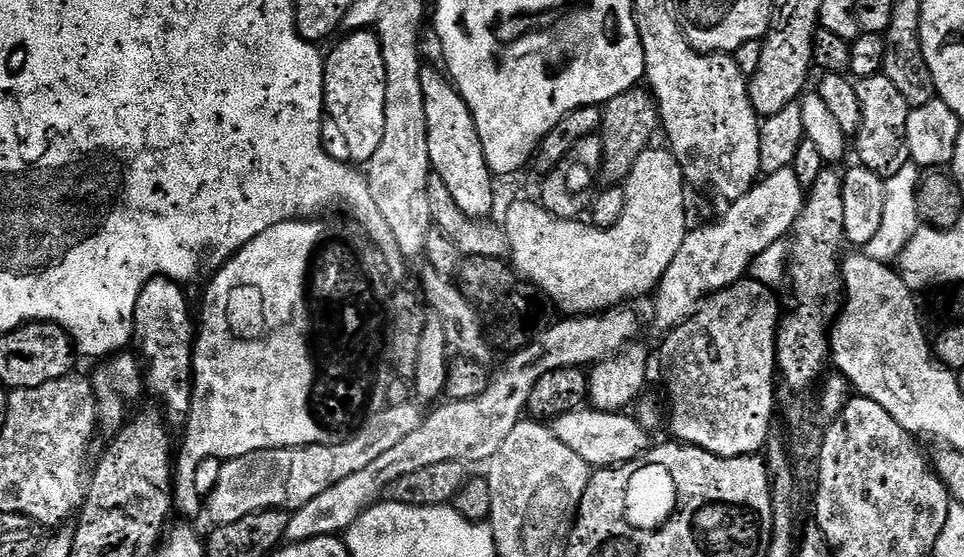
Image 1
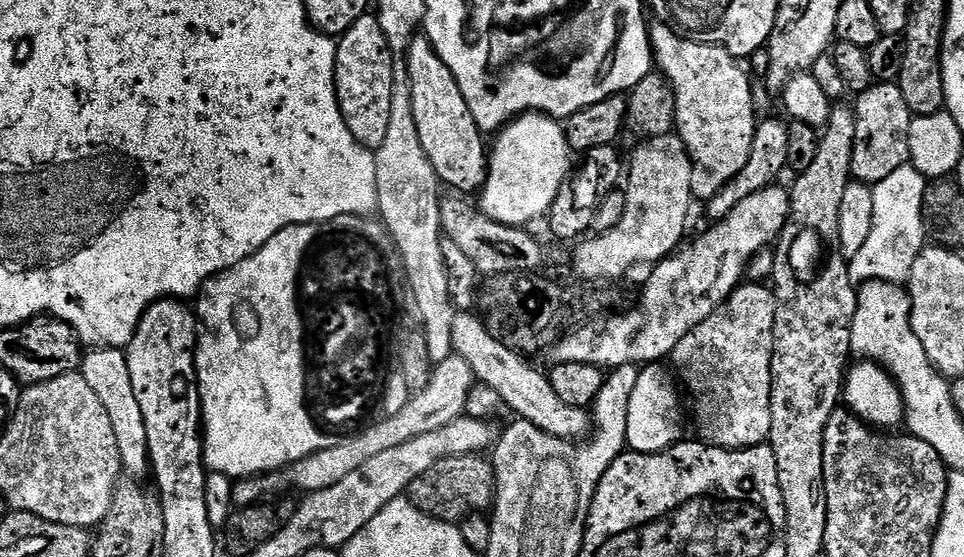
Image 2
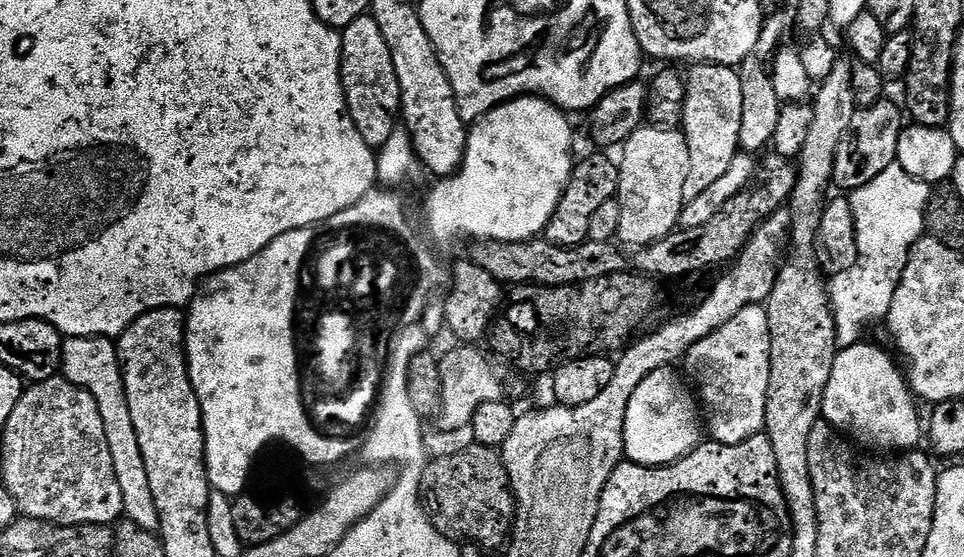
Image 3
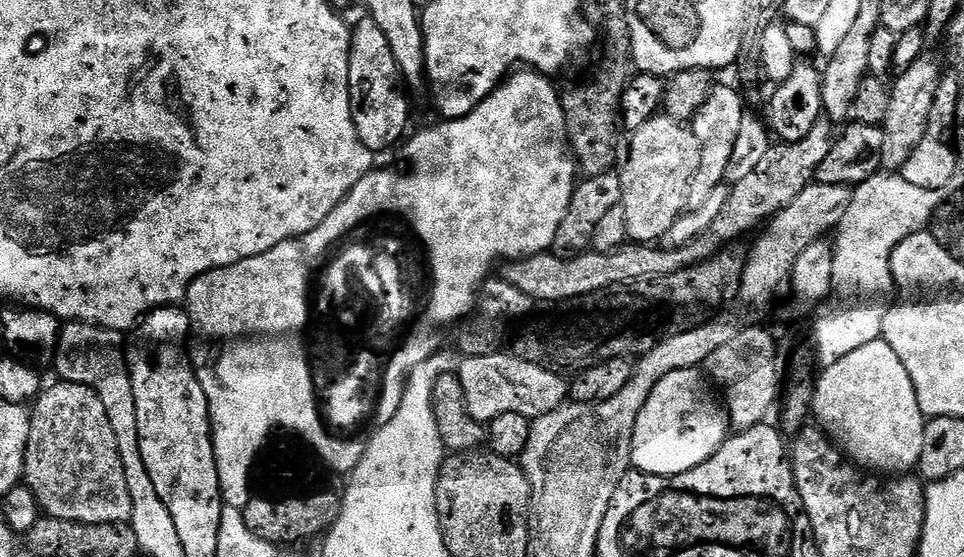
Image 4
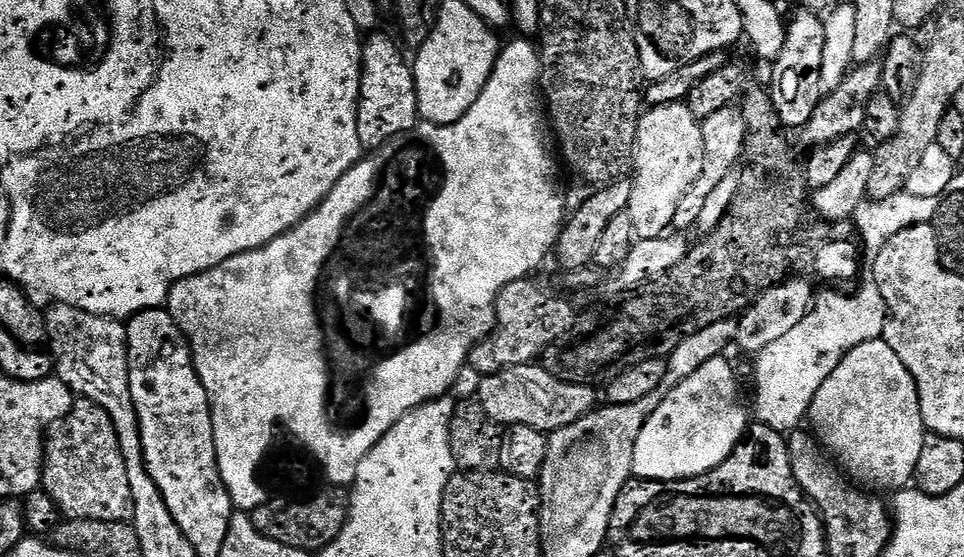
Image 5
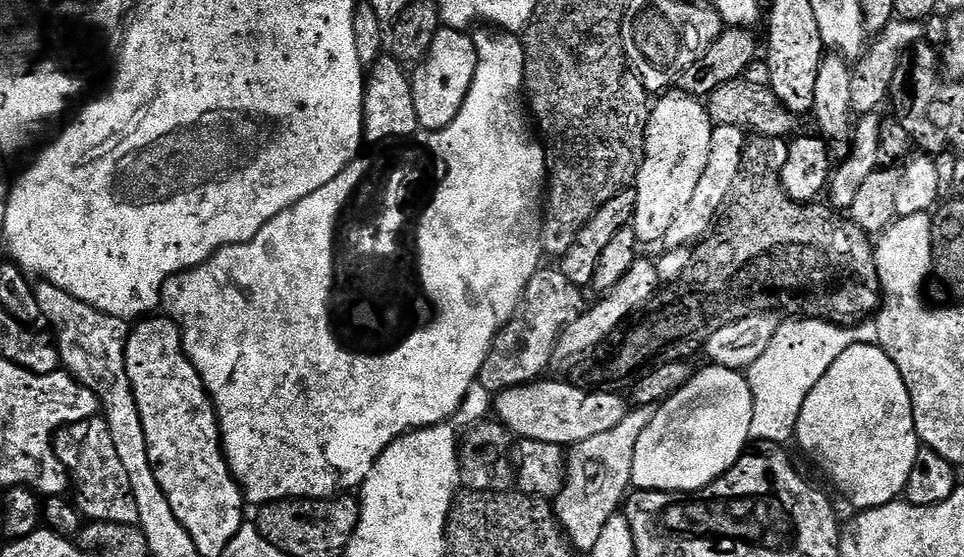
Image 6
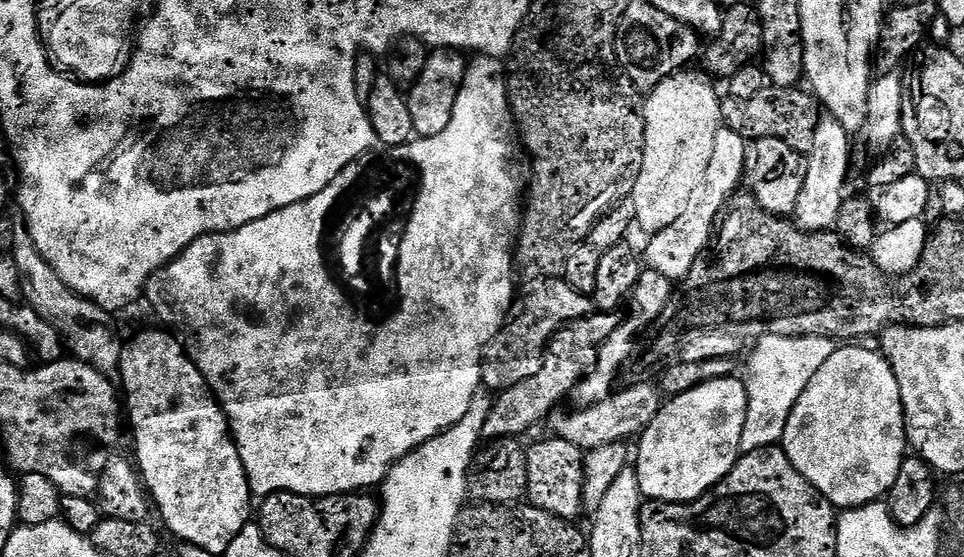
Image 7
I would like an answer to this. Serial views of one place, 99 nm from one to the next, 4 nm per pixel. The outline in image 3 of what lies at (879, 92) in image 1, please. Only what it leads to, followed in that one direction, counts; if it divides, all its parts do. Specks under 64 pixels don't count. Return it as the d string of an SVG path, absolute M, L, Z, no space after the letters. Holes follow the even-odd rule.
M891 99L880 100L869 108L860 108L857 111L856 119L852 121L850 133L850 145L852 153L837 155L836 170L833 176L835 187L855 190L874 182L882 170L886 170L891 164L897 163L900 136L906 127L906 116L896 104L891 104ZM901 112L901 113L900 113ZM905 120L905 121L904 121Z

